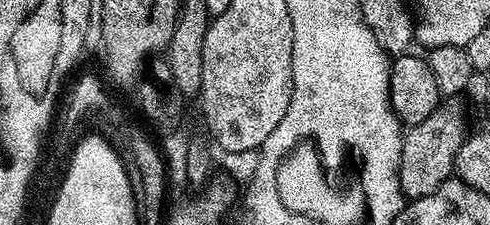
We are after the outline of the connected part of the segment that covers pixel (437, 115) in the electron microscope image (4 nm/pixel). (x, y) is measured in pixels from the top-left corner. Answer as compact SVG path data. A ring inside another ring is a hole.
M441 103L427 119L408 126L401 139L401 166L399 167L400 192L406 198L416 199L431 195L446 180L454 176L455 155L465 142L465 109L457 103Z

